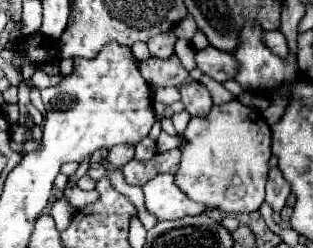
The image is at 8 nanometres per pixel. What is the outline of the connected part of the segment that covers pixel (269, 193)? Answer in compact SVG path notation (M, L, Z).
M278 167L270 169L270 179L268 179L268 185L266 185L266 203L272 207L274 213L282 211L288 195L290 195L290 187L284 181L284 177L280 175L280 169Z

